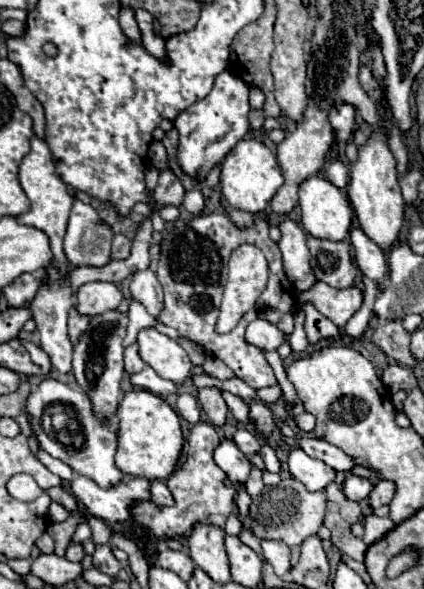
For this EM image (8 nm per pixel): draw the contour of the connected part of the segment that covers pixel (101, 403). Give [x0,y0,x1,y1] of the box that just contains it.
[72,309,128,419]

